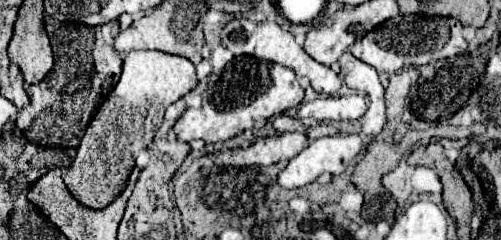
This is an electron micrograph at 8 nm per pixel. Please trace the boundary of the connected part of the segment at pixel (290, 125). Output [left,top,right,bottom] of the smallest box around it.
[274,115,306,133]

